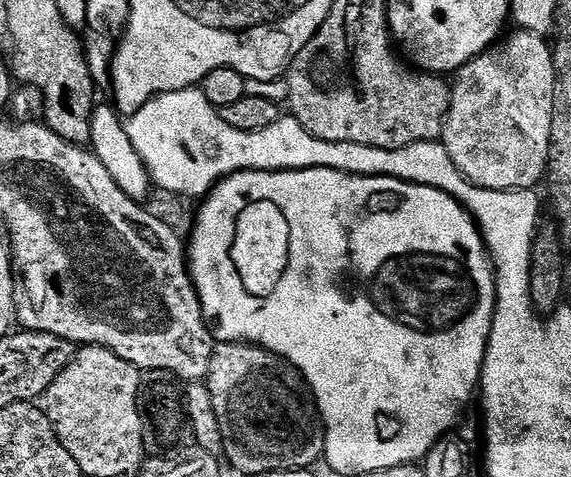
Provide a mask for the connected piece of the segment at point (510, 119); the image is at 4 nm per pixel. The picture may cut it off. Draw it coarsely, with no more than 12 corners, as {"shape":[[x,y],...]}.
{"shape":[[520,29],[454,75],[441,141],[482,190],[535,190],[552,47]]}

